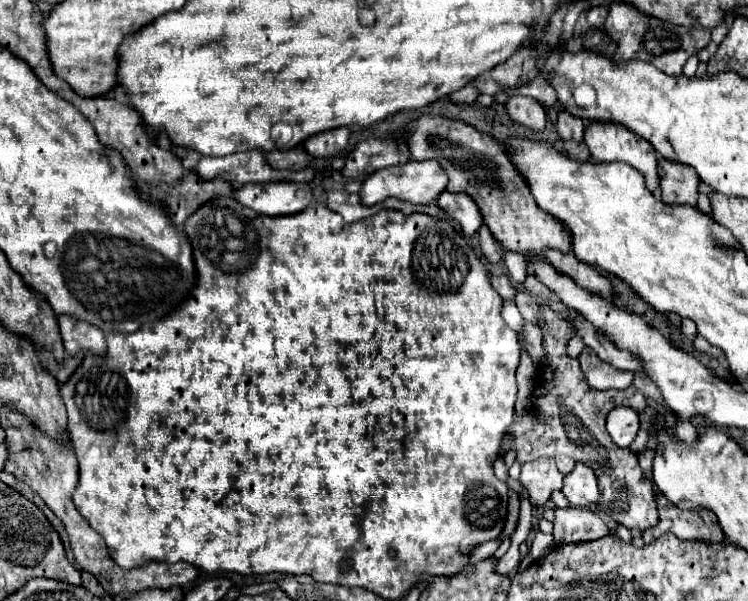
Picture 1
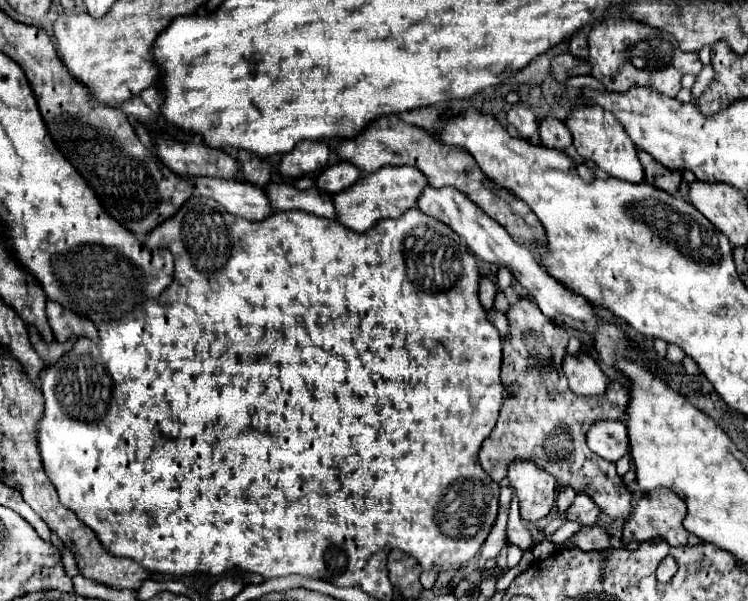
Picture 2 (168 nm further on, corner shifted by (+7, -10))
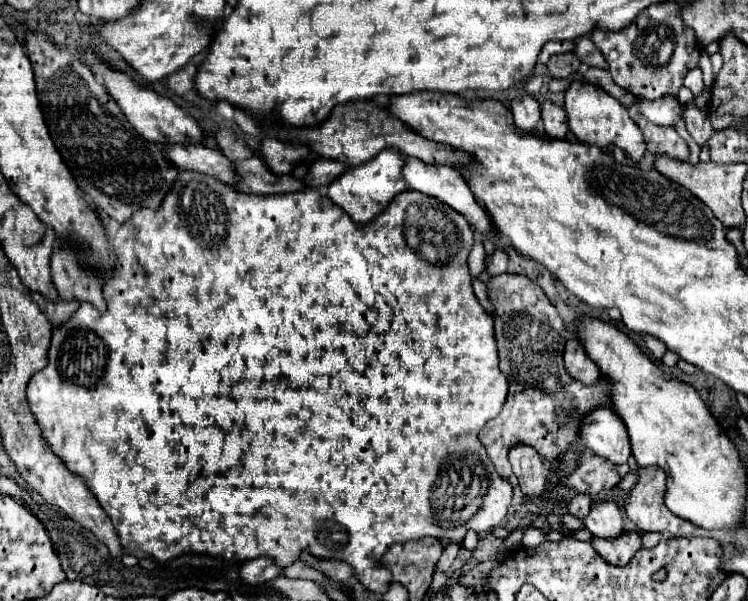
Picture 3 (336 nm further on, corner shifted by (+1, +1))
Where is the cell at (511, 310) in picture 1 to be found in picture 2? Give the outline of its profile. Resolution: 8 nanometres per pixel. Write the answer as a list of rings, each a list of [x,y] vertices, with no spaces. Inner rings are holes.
[[[482,275],[480,279],[480,303],[486,311],[490,311],[494,307],[494,295],[496,295],[496,285],[490,277]]]

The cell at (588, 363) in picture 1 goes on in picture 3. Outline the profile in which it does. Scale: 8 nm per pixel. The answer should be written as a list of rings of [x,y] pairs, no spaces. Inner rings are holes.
[[[568,338],[564,348],[564,366],[568,374],[584,386],[592,386],[600,380],[600,368],[596,368],[596,364],[590,360],[578,338]]]

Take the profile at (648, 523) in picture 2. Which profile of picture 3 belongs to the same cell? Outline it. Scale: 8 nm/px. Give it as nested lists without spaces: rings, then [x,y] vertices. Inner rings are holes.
[[[638,468],[638,482],[630,490],[624,502],[624,510],[628,518],[638,526],[642,532],[668,532],[670,536],[690,536],[694,532],[694,524],[676,518],[664,504],[666,494],[666,472],[662,468]]]

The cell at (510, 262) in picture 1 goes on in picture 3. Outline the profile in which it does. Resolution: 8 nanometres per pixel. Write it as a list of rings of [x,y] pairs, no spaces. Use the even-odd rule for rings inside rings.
[[[496,250],[492,256],[486,258],[486,272],[492,276],[504,274],[508,270],[508,254],[504,250]]]

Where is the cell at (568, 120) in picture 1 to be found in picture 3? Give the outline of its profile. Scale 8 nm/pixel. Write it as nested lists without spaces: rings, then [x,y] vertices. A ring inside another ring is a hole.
[[[550,100],[542,104],[542,122],[544,122],[546,136],[550,136],[552,140],[564,140],[568,136],[566,112]]]

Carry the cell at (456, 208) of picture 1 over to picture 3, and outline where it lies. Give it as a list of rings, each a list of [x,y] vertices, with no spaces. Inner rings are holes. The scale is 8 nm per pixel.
[[[408,158],[408,162],[406,162],[406,182],[410,184],[410,188],[414,188],[426,196],[438,198],[446,206],[460,212],[470,222],[472,230],[476,230],[480,234],[494,232],[494,224],[492,224],[490,216],[488,216],[488,212],[484,212],[486,208],[482,208],[478,204],[478,200],[474,200],[474,194],[470,192],[470,184],[464,178],[466,178],[464,174],[460,174],[456,168],[450,168],[450,166],[432,166],[432,164],[424,164],[418,158]]]

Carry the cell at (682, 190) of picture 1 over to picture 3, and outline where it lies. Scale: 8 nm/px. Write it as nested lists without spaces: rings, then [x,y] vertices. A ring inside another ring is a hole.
[[[636,116],[636,124],[640,126],[646,138],[646,146],[650,154],[654,156],[662,154],[662,156],[670,156],[682,162],[688,160],[688,144],[678,136],[674,128],[658,128],[656,124],[650,124],[644,116]]]

